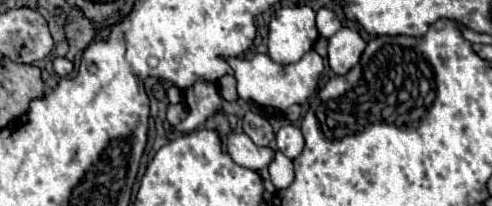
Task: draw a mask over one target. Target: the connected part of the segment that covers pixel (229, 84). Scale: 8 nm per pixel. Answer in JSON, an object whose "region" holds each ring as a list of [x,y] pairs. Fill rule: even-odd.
{"region":[[[224,75],[224,77],[218,81],[218,91],[220,91],[220,95],[222,95],[226,101],[234,101],[234,99],[238,97],[234,77],[232,77],[232,75]]]}

